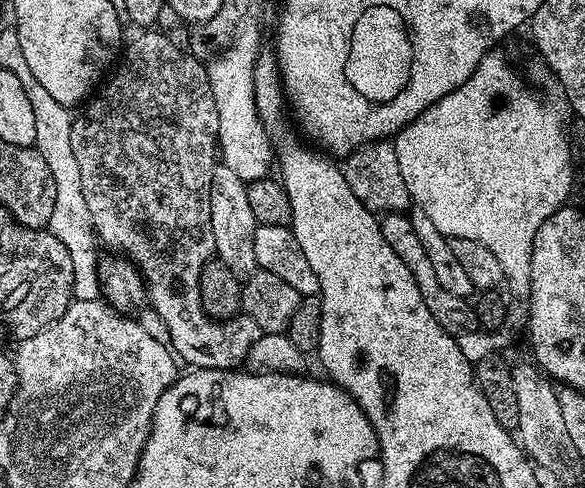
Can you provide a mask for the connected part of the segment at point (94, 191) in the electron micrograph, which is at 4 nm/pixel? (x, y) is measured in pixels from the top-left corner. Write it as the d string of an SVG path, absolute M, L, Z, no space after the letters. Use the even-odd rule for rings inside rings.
M149 28L138 33L141 34L138 38L130 42L128 39L123 50L125 59L117 75L100 87L96 97L80 111L81 115L74 117L71 152L75 152L79 163L83 196L98 239L104 245L106 242L109 246L118 246L125 253L122 255L137 267L145 284L148 305L153 305L158 320L165 325L169 333L167 342L174 355L189 368L236 370L251 352L255 340L261 338L259 324L244 312L219 322L207 316L199 296L201 273L215 254L215 236L211 232L211 176L219 162L219 108L215 108L206 63L188 49L181 47L180 50L159 31Z

